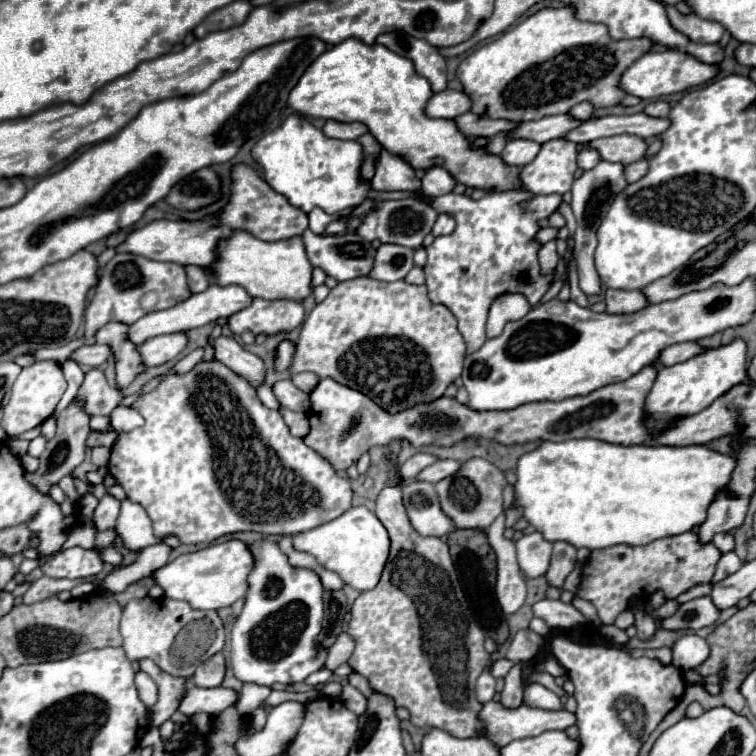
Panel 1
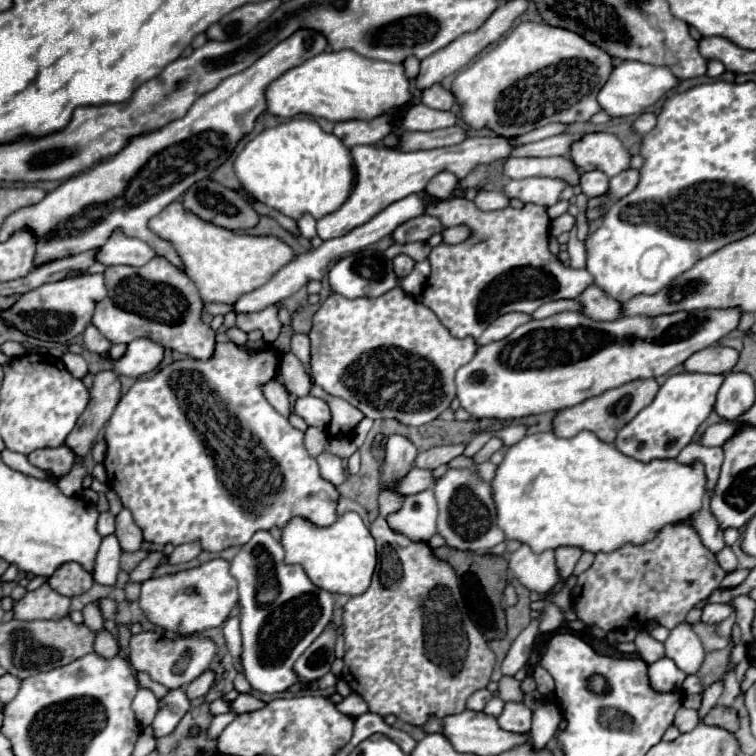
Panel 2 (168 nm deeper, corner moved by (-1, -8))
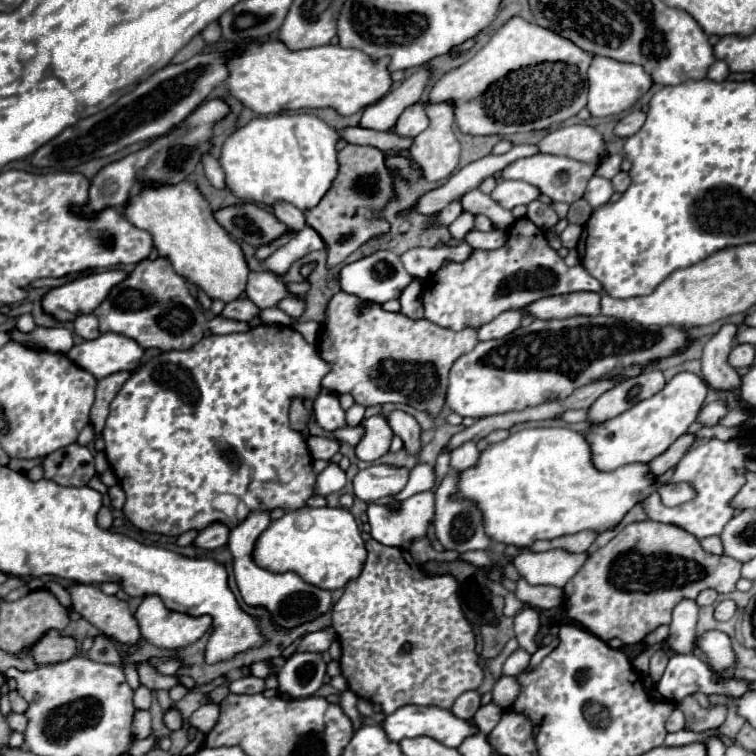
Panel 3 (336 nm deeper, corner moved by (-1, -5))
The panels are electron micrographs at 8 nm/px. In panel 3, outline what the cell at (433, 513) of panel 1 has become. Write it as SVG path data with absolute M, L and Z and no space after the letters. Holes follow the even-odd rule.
M423 491L401 501L395 507L387 503L371 503L367 509L367 515L369 515L373 539L377 539L383 545L401 547L403 543L415 543L427 537L427 529L435 519L435 497L433 497L433 491Z

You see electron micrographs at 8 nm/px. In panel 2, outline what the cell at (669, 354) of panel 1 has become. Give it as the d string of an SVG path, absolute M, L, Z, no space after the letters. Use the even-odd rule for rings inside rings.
M709 346L701 352L695 352L683 366L687 372L711 372L727 374L739 360L739 352L723 346Z

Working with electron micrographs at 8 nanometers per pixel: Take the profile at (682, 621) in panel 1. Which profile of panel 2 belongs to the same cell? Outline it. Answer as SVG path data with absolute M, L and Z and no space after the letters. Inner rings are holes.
M707 604L707 606L703 608L701 622L705 622L705 624L719 624L719 622L723 622L731 612L733 612L733 608L731 608L729 604Z

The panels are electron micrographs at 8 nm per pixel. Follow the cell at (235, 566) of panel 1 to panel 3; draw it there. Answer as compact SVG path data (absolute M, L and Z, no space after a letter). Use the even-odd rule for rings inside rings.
M157 595L143 597L135 611L135 619L139 623L141 635L163 649L179 649L197 641L213 623L209 615L189 617L187 613L171 611Z

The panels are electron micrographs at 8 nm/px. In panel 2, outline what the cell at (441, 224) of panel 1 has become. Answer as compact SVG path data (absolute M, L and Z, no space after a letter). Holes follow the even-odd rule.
M453 226L453 228L445 228L443 230L443 240L447 244L461 244L471 236L471 230L467 226Z

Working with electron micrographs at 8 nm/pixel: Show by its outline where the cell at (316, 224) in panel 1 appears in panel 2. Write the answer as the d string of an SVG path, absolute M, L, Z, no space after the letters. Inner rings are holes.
M303 214L299 220L297 220L297 228L301 232L303 238L313 238L317 232L315 232L315 218L309 216L309 214Z

